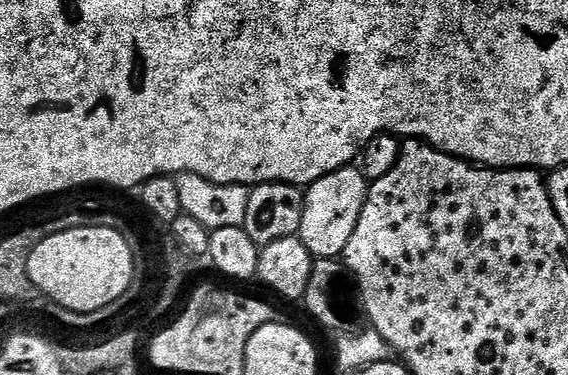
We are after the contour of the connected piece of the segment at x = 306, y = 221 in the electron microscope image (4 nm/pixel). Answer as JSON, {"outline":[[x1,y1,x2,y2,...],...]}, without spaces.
{"outline":[[348,165,321,177,306,188,301,213,301,229,297,238,315,259,339,259,367,200,369,180,363,176,358,166]]}

